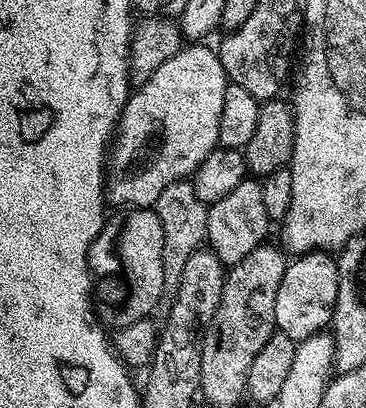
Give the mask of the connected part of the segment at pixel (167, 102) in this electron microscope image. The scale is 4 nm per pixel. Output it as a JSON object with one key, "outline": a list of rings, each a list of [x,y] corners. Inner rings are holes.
{"outline":[[[203,42],[188,43],[186,46],[180,48],[177,54],[173,54],[173,58],[169,58],[169,62],[157,66],[157,70],[153,70],[151,77],[148,80],[142,81],[128,95],[127,104],[123,107],[122,114],[119,115],[117,131],[113,137],[113,147],[109,152],[109,167],[105,172],[105,196],[110,203],[112,200],[113,203],[123,204],[119,206],[126,206],[127,208],[150,208],[154,206],[157,198],[161,198],[161,190],[165,190],[165,186],[169,186],[175,180],[188,179],[201,166],[201,162],[205,162],[208,154],[219,144],[221,108],[225,106],[225,90],[229,81],[225,70],[221,66],[221,58],[219,57],[218,51],[214,47],[206,48],[207,46]]]}

